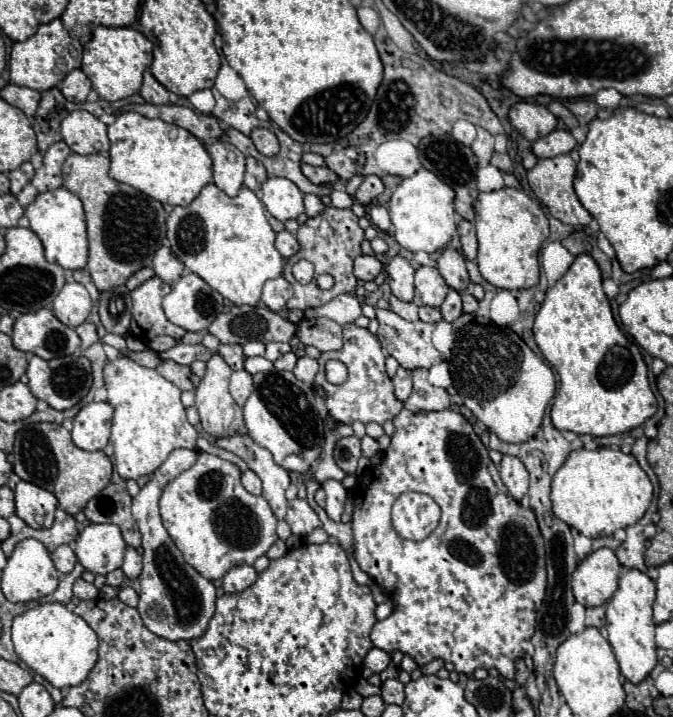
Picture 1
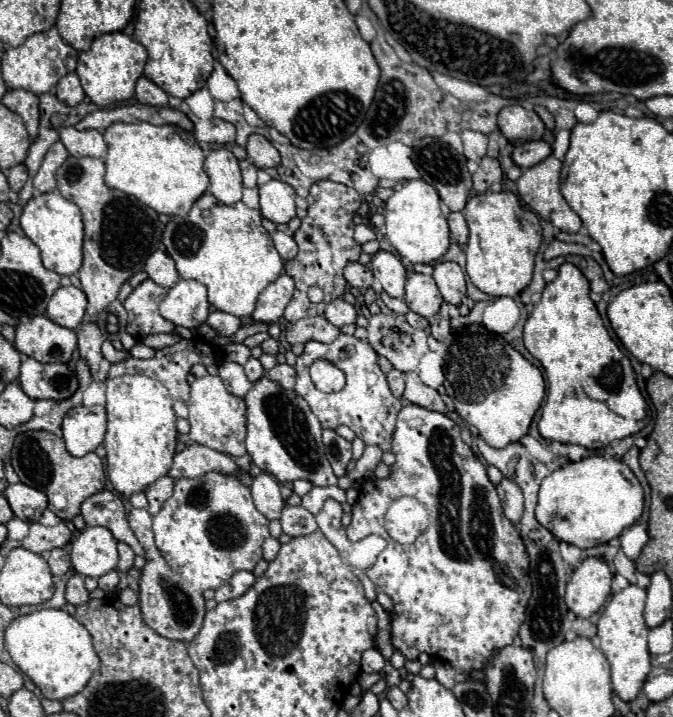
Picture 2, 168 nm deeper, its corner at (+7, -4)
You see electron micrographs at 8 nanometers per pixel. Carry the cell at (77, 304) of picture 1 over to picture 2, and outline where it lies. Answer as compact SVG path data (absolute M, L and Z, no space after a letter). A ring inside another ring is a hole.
M76 286L58 288L46 308L46 316L52 322L70 330L76 330L80 326L84 312L86 312L86 296Z

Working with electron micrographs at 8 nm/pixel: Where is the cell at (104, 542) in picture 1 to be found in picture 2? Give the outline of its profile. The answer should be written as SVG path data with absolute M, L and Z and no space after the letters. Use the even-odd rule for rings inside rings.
M86 526L74 540L70 556L78 574L100 578L110 570L116 570L118 550L116 540L108 528Z

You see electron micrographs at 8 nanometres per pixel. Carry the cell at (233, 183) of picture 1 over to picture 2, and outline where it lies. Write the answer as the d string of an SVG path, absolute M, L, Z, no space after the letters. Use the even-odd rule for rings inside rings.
M212 150L206 154L204 170L210 176L210 194L224 204L234 204L242 198L242 178L238 160L230 150Z

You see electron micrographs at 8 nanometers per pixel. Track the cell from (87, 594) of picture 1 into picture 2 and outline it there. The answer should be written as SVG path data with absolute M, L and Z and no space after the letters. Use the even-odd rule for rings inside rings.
M74 574L66 586L66 600L74 606L88 602L88 590L84 588L84 580L80 574Z

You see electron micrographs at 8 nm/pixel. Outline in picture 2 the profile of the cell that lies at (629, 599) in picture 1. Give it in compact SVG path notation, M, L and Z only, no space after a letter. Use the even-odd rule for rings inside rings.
M630 584L624 590L618 590L612 594L610 602L606 604L604 612L598 620L598 638L600 638L600 650L610 662L612 668L612 686L614 692L622 700L634 700L650 672L650 652L648 652L648 628L642 618L646 600L646 590L638 588L636 584Z

